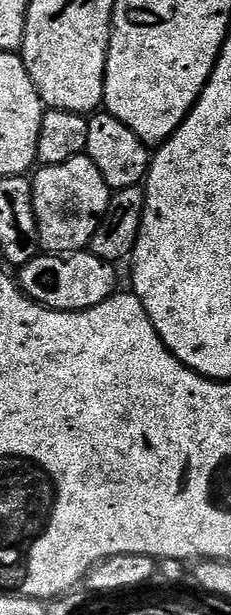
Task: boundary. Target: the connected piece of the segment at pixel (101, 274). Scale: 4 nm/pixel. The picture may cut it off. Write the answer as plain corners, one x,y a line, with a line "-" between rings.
88,250
72,254
38,254
35,259
20,265
21,291
36,304
54,308
56,312
82,312
94,308
118,291
117,272
112,263
100,260

